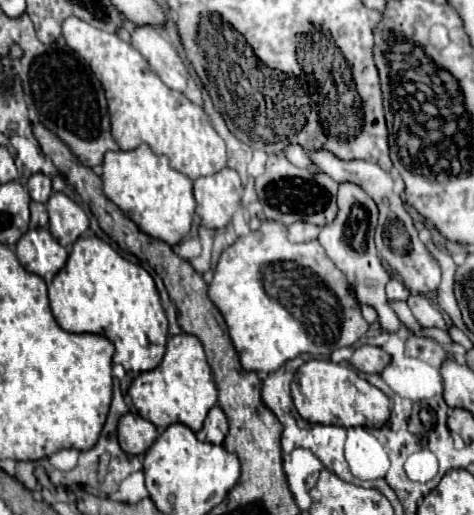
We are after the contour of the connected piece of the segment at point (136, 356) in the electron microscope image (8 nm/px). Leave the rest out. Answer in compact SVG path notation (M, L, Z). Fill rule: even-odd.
M78 238L74 242L66 266L56 274L54 282L50 284L48 294L56 322L66 332L74 332L74 334L90 332L90 334L106 336L116 346L114 364L124 366L126 372L140 374L154 370L160 364L168 340L168 320L160 306L160 296L156 292L154 280L140 264L128 262L116 250L112 250L110 244L102 242L100 238Z

